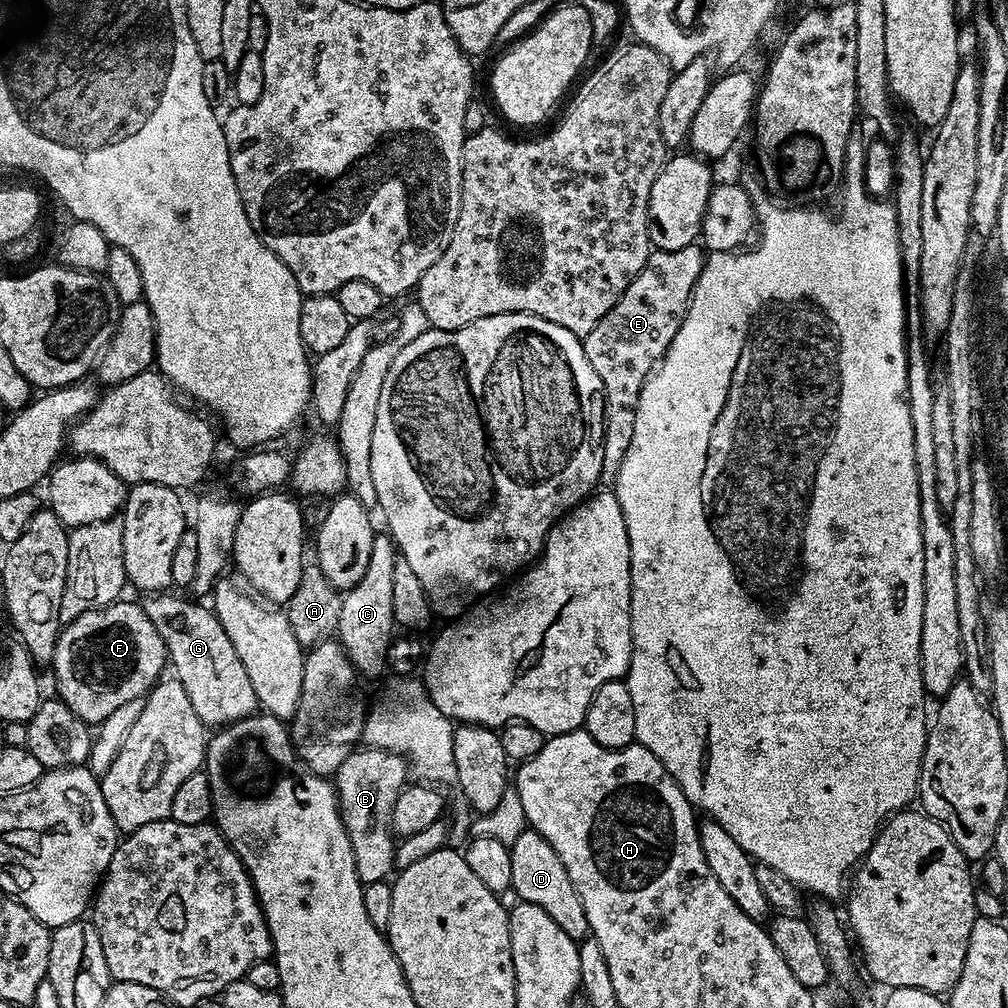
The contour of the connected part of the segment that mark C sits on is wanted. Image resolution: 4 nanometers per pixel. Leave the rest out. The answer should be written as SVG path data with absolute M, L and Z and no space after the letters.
M377 534L374 546L370 550L370 566L366 566L366 574L342 596L342 610L338 614L338 626L335 635L349 662L361 677L376 676L386 668L388 648L394 639L394 597L393 579L394 562L398 559L398 549L387 534Z

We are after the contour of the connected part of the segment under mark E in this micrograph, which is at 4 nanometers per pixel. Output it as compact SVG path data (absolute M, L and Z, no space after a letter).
M699 243L686 246L674 254L674 258L652 258L646 267L630 282L626 294L618 298L618 302L605 316L590 330L590 334L583 337L584 353L590 358L590 366L594 366L594 374L602 378L604 387L604 415L606 427L604 429L604 456L602 457L602 470L600 471L600 484L611 485L620 473L620 463L630 446L630 438L634 430L636 407L642 386L648 380L657 363L664 359L668 347L674 342L678 330L682 326L684 316L688 313L688 304L692 301L692 291L696 279L704 268L706 252Z

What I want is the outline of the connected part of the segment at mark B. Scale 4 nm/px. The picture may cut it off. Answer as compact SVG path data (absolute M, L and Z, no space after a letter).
M360 747L349 751L348 757L338 766L334 773L334 787L336 802L354 850L356 873L361 884L366 885L388 880L388 871L394 868L398 844L392 830L392 810L406 784L406 760L386 749Z

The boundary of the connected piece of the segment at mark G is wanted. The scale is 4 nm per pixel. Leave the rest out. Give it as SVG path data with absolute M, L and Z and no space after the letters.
M165 590L145 595L142 607L164 640L170 668L176 671L173 672L175 679L182 682L186 698L190 698L190 706L194 706L194 714L198 714L206 726L223 726L253 715L258 705L254 686L250 686L250 674L246 674L246 666L242 666L242 658L238 658L234 642L230 642L215 611L172 594Z

